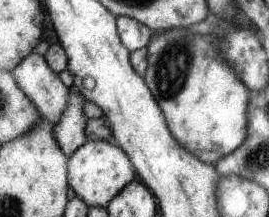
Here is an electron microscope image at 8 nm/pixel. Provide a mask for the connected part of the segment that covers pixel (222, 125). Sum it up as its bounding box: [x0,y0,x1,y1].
[143,28,250,164]

